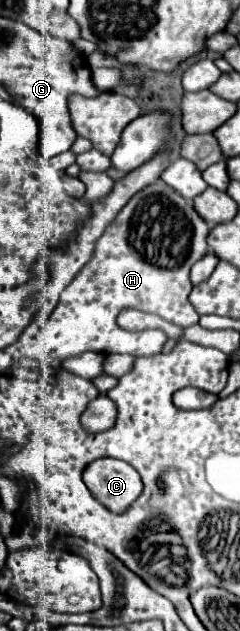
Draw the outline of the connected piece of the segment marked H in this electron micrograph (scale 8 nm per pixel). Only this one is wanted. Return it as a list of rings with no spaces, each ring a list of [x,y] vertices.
[[[157,181],[145,189],[141,189],[131,201],[119,211],[117,219],[105,229],[105,233],[95,243],[95,253],[91,261],[75,275],[75,279],[61,291],[59,303],[49,315],[47,323],[41,327],[41,341],[33,351],[27,351],[23,357],[31,357],[41,361],[51,369],[59,369],[59,365],[75,355],[85,351],[95,351],[101,355],[127,353],[131,331],[121,329],[115,319],[117,313],[125,307],[135,307],[147,313],[155,313],[165,321],[171,321],[179,327],[189,327],[199,321],[195,309],[189,303],[189,293],[193,289],[189,281],[189,269],[207,253],[205,237],[209,233],[207,223],[197,215],[193,203],[175,193],[167,183]]]

